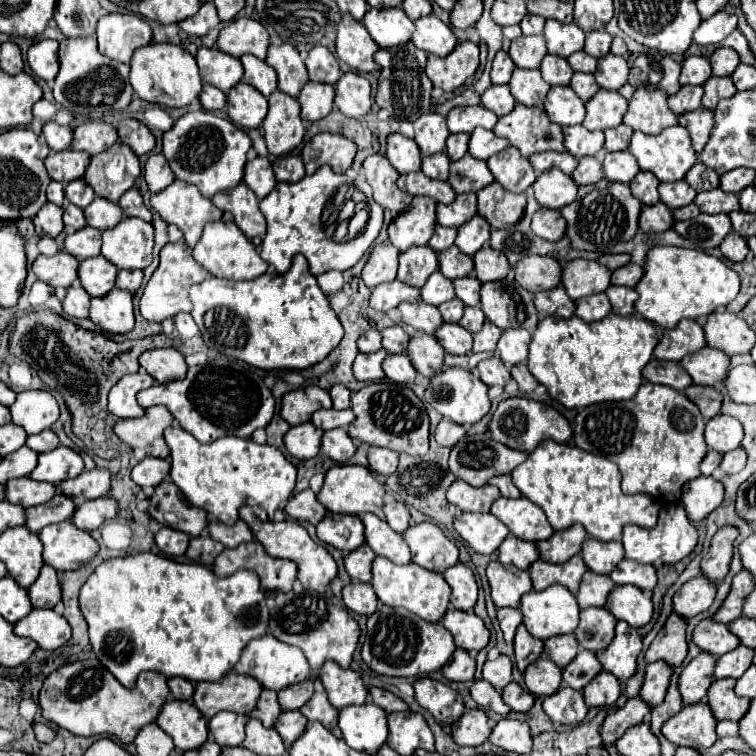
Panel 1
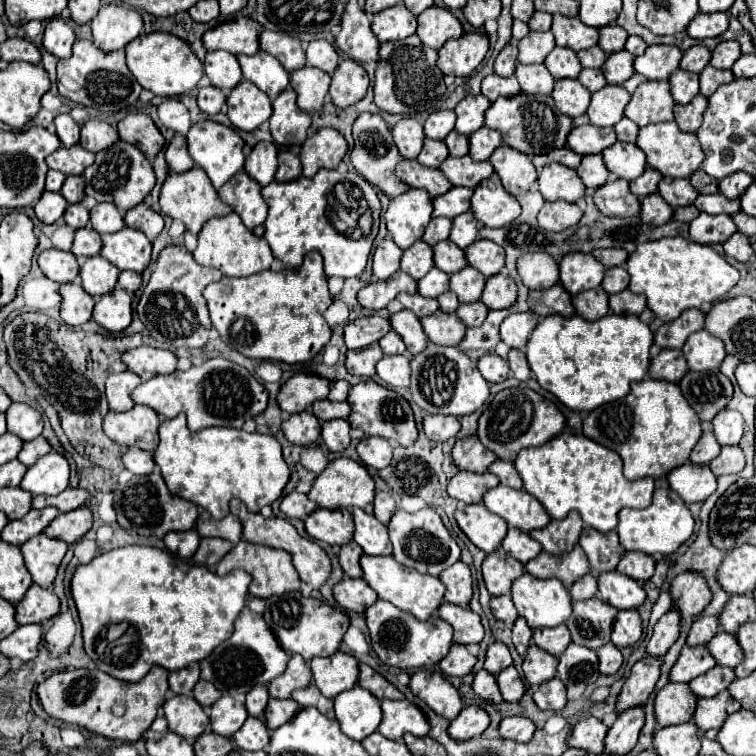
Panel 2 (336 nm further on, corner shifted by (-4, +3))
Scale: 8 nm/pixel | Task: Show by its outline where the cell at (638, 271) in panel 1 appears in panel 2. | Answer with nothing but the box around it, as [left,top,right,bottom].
[602,267,630,295]

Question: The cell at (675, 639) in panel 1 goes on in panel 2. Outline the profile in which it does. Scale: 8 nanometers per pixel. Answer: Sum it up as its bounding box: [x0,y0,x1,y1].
[616,655,662,713]

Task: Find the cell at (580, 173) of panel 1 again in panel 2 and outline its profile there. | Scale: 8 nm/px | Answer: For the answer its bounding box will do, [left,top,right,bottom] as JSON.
[576,155,608,187]

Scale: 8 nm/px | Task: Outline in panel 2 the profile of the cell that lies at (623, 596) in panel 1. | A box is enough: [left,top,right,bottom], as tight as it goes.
[598,571,646,609]

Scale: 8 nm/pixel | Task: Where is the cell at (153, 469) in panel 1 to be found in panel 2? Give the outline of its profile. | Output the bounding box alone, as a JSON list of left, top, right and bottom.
[122,447,154,475]

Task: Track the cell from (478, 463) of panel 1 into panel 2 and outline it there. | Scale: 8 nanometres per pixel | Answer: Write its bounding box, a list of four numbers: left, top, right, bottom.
[452,435,498,473]

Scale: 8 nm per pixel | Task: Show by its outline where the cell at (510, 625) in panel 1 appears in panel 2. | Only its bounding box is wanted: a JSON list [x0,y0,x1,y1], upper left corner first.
[490,595,518,625]

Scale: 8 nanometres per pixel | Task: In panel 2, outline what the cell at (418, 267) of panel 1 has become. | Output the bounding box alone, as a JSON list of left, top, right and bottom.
[402,241,434,281]

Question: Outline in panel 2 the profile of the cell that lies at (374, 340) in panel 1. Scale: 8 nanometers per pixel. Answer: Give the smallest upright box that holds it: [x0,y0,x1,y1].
[344,315,390,349]

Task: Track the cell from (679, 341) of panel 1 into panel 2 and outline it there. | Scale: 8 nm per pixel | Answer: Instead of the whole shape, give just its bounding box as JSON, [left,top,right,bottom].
[654,309,706,349]

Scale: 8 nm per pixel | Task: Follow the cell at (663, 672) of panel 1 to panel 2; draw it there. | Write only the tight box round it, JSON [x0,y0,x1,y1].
[604,705,644,755]

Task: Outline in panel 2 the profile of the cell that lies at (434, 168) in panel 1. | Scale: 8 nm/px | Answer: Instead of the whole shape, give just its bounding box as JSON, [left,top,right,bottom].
[418,139,448,167]

